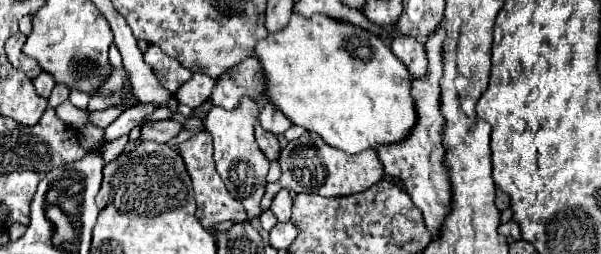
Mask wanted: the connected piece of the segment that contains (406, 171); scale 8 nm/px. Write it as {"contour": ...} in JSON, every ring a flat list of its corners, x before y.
{"contour":[[441,20,437,24,437,30,433,36,427,38,425,42,425,52,427,52,427,74,423,78,413,78,411,80,411,98,415,102,415,112,417,112,417,122,411,128,409,136,403,138,401,142,385,144,377,148,379,160,385,168,385,176,393,176,403,182,407,194,411,196,413,204,423,212,423,220,427,230,431,232,431,238,437,238,441,234,443,222,447,214,451,212,451,178,449,178,449,168,445,164,445,146,443,146,443,128,445,128,445,118,441,114,441,76,443,76,443,42,445,42,445,22]]}

